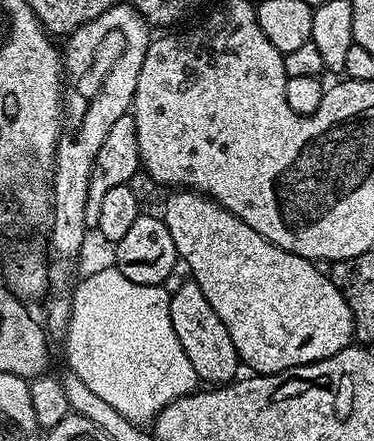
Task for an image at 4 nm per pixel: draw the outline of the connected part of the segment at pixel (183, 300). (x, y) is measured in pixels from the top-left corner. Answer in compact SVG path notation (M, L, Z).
M188 278L185 284L171 289L168 305L170 306L170 322L174 326L174 334L178 334L178 342L182 342L182 350L186 350L186 358L190 358L190 366L194 366L197 381L208 386L223 386L237 379L242 361L238 350L234 350L234 342L230 342L230 330L214 314L214 306L206 302L206 294L202 294L202 286Z

